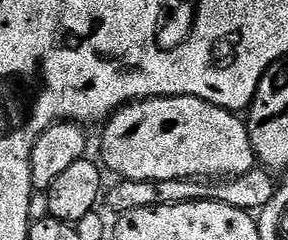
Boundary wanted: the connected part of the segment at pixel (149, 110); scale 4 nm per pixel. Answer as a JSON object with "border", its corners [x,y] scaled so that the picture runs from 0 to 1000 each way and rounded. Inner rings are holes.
{"border":[[[625,400],[622,408],[507,408],[493,425],[455,425],[448,442],[427,442],[406,471],[385,479],[378,500],[365,513],[361,538],[368,546],[354,558],[354,658],[351,671],[368,671],[365,704],[385,708],[413,746],[438,746],[444,754],[590,754],[625,746],[705,746],[705,750],[774,750],[819,746],[840,725],[861,721],[885,704],[889,663],[882,654],[882,621],[868,596],[868,554],[854,546],[854,513],[809,458],[781,458],[733,425],[712,425],[691,408],[667,400]]]}

